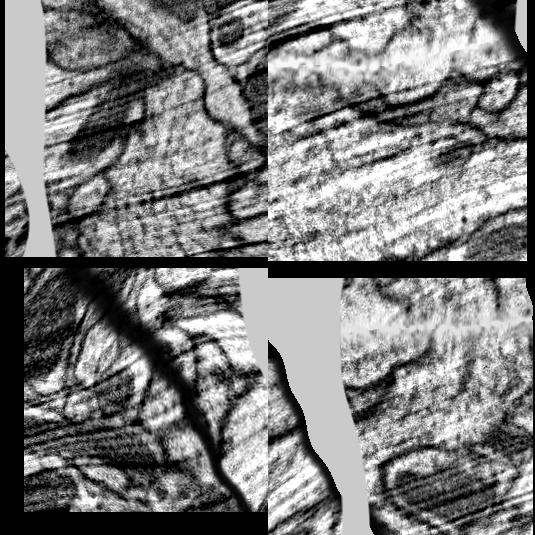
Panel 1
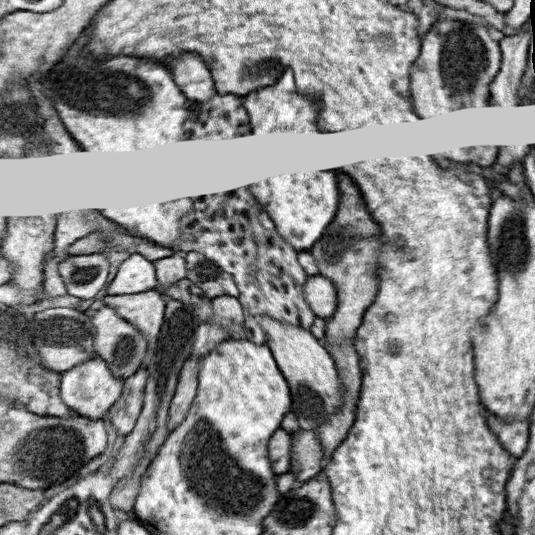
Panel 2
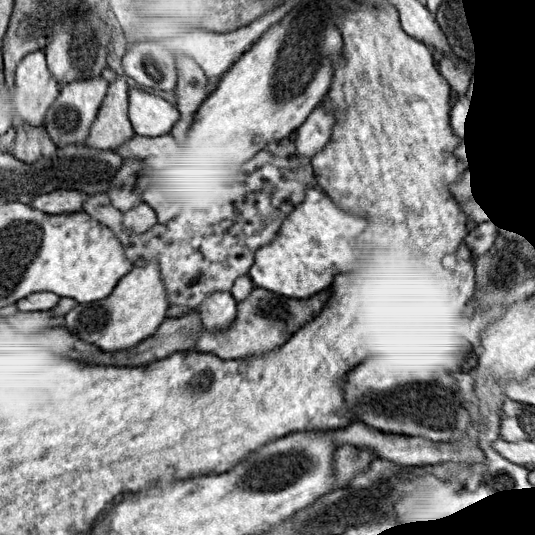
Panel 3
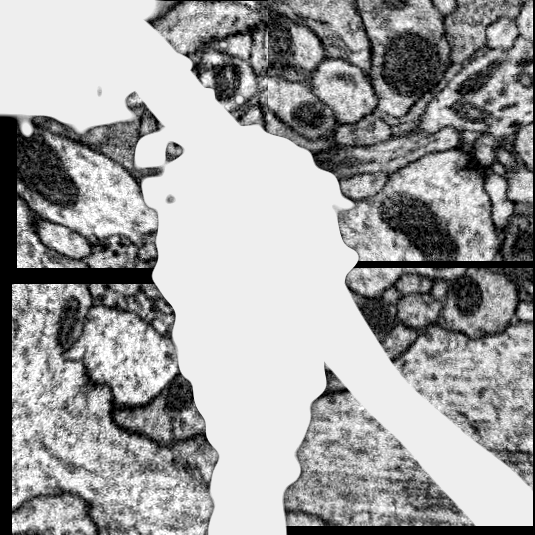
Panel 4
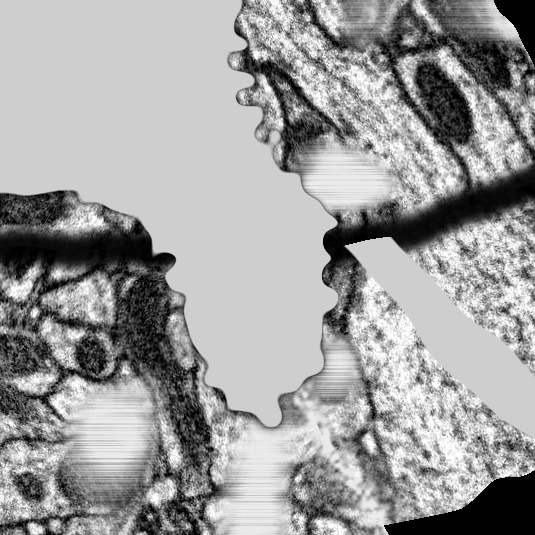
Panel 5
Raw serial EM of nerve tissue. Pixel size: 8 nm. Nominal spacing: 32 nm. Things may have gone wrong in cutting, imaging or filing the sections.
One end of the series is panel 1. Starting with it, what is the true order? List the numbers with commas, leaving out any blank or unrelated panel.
1, 3, 5, 2, 4

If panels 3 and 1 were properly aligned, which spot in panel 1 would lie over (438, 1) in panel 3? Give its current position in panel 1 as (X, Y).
(250, 72)

